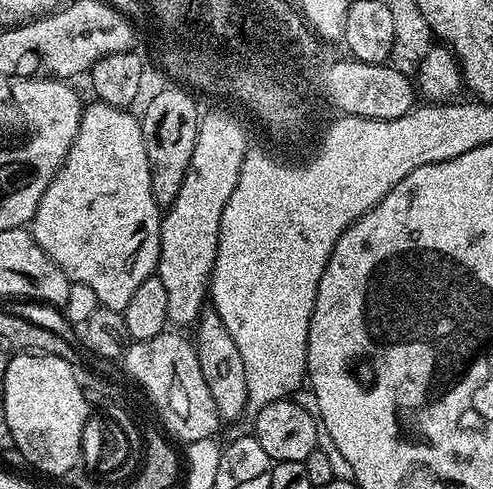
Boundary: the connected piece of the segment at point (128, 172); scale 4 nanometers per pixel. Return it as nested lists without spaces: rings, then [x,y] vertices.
[[[102,102],[88,103],[81,126],[61,170],[49,184],[49,190],[37,206],[29,225],[31,237],[45,254],[77,284],[88,284],[97,294],[100,305],[123,312],[129,306],[137,286],[156,275],[159,267],[159,222],[161,209],[153,198],[151,167],[145,154],[143,126],[134,111]]]

